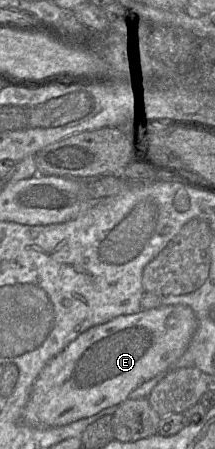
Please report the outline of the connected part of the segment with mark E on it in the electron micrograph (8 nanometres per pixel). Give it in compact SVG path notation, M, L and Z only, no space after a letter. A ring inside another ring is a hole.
M161 305L153 309L118 316L81 333L42 369L22 412L23 424L34 428L65 426L88 418L101 410L120 405L144 382L165 371L188 347L198 322L186 305Z

